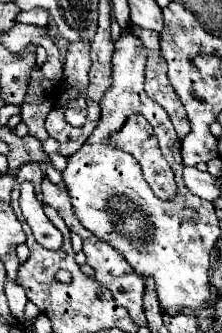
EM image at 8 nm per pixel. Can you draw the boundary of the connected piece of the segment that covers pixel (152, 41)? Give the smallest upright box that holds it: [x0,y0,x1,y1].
[130,25,190,137]

